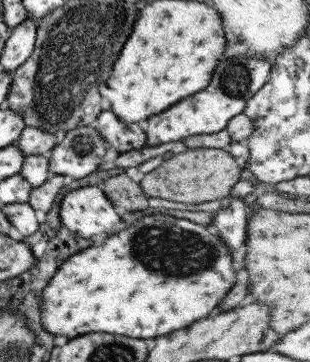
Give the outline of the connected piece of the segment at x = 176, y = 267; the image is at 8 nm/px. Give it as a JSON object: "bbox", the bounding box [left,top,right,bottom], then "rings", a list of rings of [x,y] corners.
{"bbox":[39,211,235,339],"rings":[[[155,211],[115,232],[100,245],[91,245],[72,253],[71,257],[65,259],[65,263],[59,264],[59,269],[54,271],[39,296],[41,327],[51,335],[61,335],[67,339],[97,331],[133,339],[153,339],[205,317],[215,307],[215,303],[221,301],[223,293],[227,293],[233,279],[235,275],[229,251],[210,228]]]}

